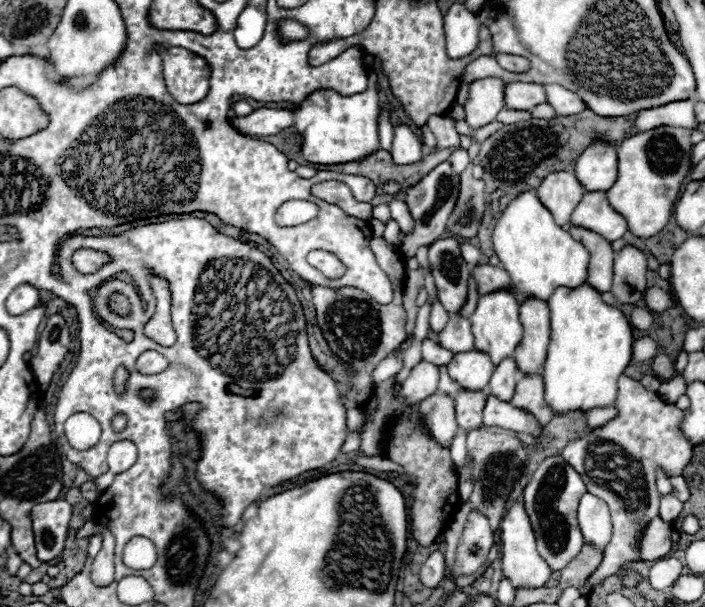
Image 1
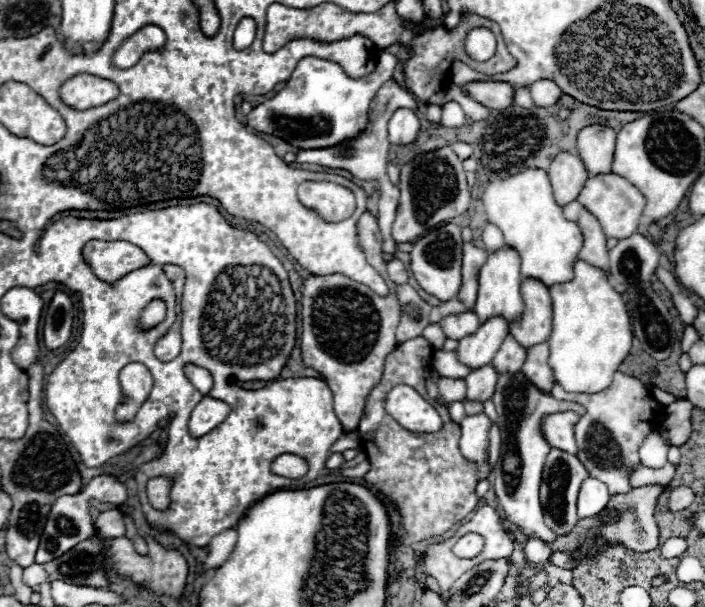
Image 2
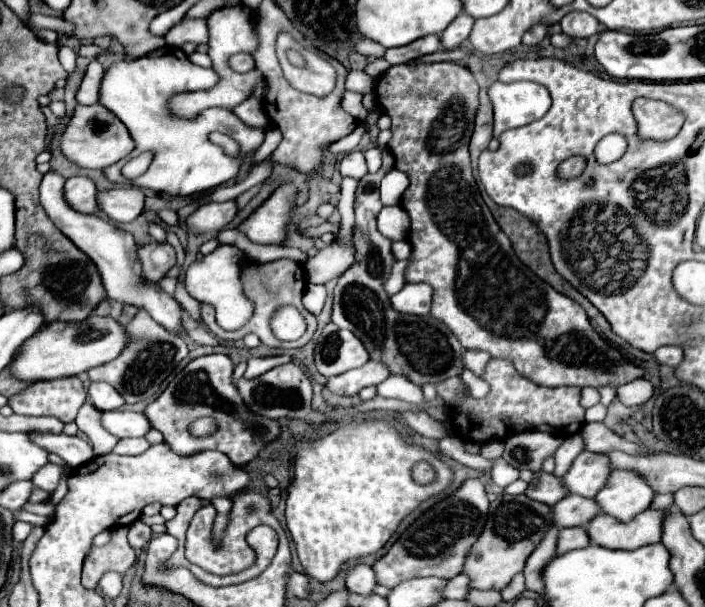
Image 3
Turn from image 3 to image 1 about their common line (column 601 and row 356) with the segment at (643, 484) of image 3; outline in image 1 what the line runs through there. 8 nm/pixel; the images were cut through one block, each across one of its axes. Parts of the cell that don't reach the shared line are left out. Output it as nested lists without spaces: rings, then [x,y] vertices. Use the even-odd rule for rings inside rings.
[[[496,290],[496,292],[490,292],[490,294],[484,294],[480,296],[478,300],[478,306],[476,306],[476,312],[470,316],[470,322],[472,322],[472,334],[476,338],[476,344],[474,348],[490,354],[494,366],[502,360],[502,358],[508,358],[514,354],[516,346],[520,344],[520,338],[522,338],[522,324],[520,324],[520,312],[518,312],[520,304],[516,300],[516,296],[510,292],[510,290]]]

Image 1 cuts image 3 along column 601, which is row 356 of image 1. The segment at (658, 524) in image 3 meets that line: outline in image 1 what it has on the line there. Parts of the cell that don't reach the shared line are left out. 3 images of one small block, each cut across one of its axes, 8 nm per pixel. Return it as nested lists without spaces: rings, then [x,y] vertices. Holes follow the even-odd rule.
[[[530,296],[520,306],[520,322],[524,336],[514,350],[514,360],[522,374],[542,372],[548,344],[550,344],[550,312],[548,302]]]

